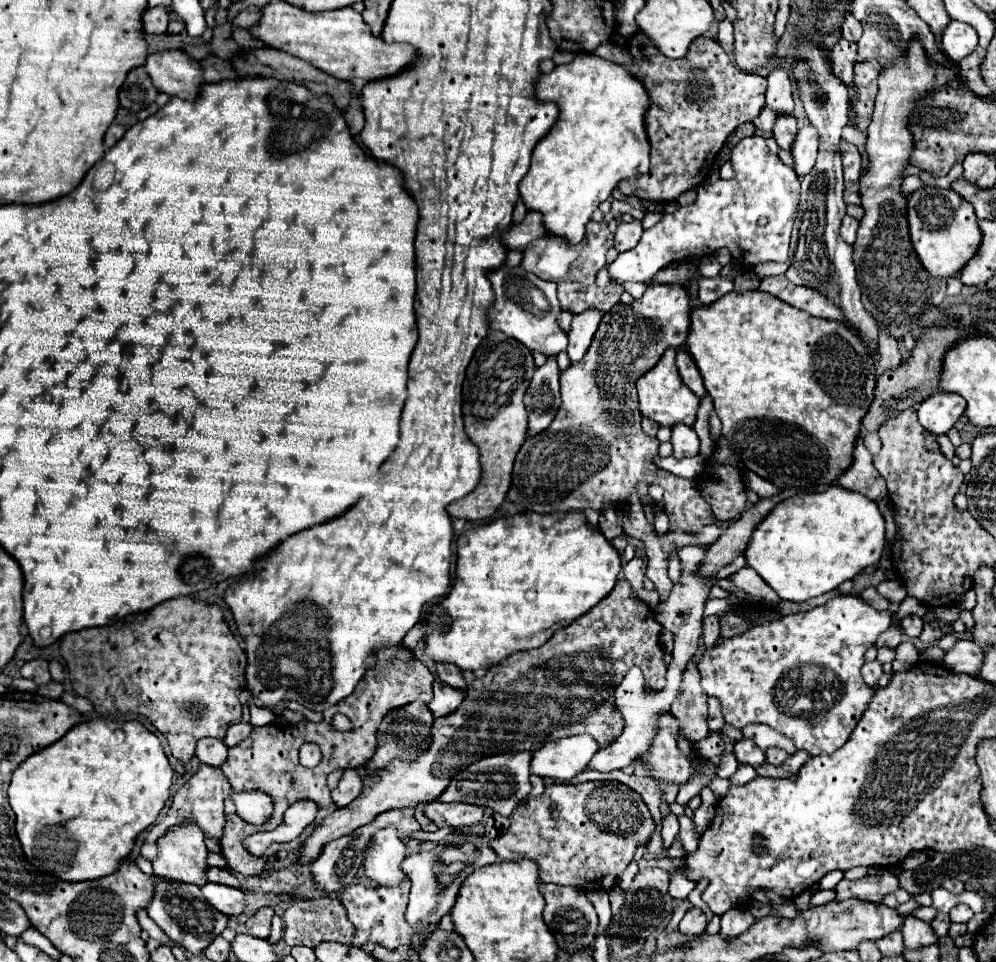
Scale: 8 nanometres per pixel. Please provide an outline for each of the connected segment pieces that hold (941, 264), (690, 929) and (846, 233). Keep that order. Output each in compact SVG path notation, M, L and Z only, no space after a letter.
M924 186L908 194L908 228L912 246L922 266L940 278L956 276L980 246L980 228L970 202L952 192L952 188Z
M692 908L684 914L682 922L680 922L680 932L684 936L700 936L706 930L706 916L704 912L700 912L698 908Z
M844 216L840 234L842 234L842 238L844 238L848 244L852 244L852 242L856 240L856 230L858 230L858 220L852 218L852 216Z

